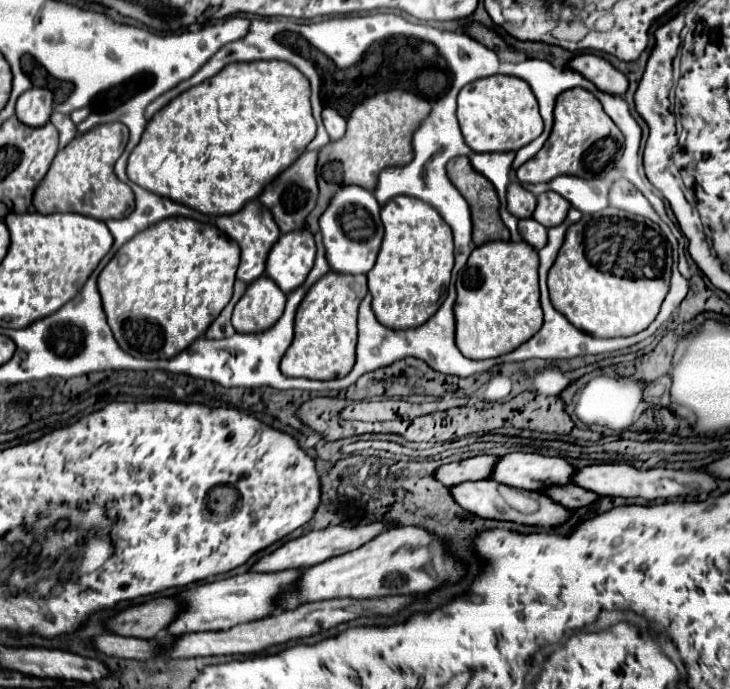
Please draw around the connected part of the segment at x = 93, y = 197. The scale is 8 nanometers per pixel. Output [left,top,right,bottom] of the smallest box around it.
[33,123,135,221]

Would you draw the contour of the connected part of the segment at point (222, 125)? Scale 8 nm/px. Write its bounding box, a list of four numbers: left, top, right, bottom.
[127,61,313,215]

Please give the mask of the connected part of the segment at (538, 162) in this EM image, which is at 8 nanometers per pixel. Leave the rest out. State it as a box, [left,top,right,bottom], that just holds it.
[517,89,623,183]

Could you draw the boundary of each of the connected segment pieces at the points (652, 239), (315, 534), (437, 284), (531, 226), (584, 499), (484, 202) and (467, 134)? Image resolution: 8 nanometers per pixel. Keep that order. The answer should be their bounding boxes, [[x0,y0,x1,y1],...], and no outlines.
[[547,207,671,339],[251,523,391,573],[367,197,453,329],[519,219,547,249],[543,485,601,509],[447,157,509,245],[457,75,543,153]]

